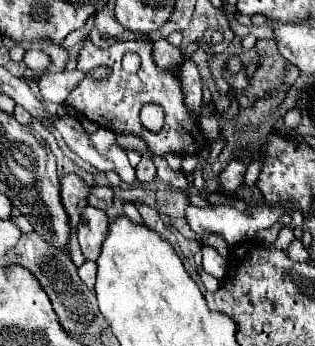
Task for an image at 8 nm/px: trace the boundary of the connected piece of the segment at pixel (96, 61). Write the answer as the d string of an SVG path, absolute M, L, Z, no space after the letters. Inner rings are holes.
M136 38L134 40L116 40L114 46L108 46L108 48L96 48L90 40L86 40L86 44L78 56L78 68L86 74L86 78L70 92L70 96L66 98L66 104L76 108L78 112L82 112L88 120L96 122L102 128L110 128L116 134L126 132L126 134L144 138L148 148L156 156L164 156L168 152L188 156L188 154L196 154L200 148L206 146L206 140L198 132L198 126L192 124L192 114L184 106L184 94L182 94L178 76L158 70L158 66L152 60L152 44L148 40L136 40ZM126 52L136 52L142 60L140 70L134 74L128 74L122 68L122 56ZM100 66L108 66L108 70L110 70L108 80L98 82L90 76L90 72ZM150 102L164 106L166 116L164 116L164 124L162 124L160 132L150 132L140 122L140 110L144 104L150 104Z

